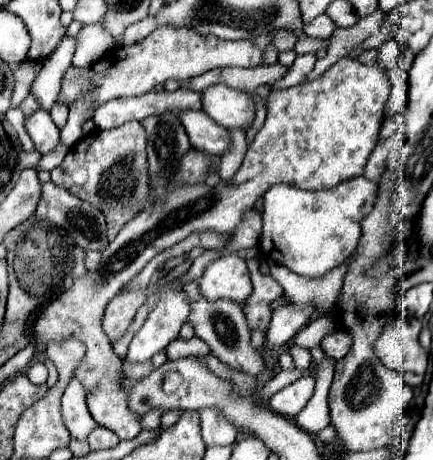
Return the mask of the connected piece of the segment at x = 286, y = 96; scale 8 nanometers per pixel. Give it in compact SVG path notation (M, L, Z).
M342 57L326 73L322 73L320 77L316 77L308 83L288 87L288 89L270 91L266 121L264 121L262 129L256 133L254 143L248 145L246 157L240 165L240 171L234 175L232 181L228 181L228 183L220 181L216 187L208 187L204 183L200 183L196 187L178 187L172 193L168 193L162 201L144 209L140 215L130 219L120 229L120 233L116 235L114 241L108 243L108 247L102 251L100 267L96 271L86 271L80 279L74 279L70 289L60 293L54 301L50 301L48 305L44 305L38 311L38 315L34 317L34 321L30 325L32 337L38 343L50 345L50 343L62 341L66 337L76 337L86 345L86 353L84 353L82 361L78 363L74 377L84 385L84 389L88 393L88 399L86 399L88 409L100 427L114 431L120 439L134 439L142 431L140 417L132 415L132 411L128 411L128 401L126 401L128 397L120 387L120 383L124 379L122 359L112 351L112 343L102 329L104 309L110 303L110 299L128 281L132 281L146 267L146 263L150 259L154 259L160 251L176 245L192 231L232 233L242 223L244 213L248 209L252 209L256 199L262 197L272 185L288 183L288 185L294 185L300 189L316 191L316 189L334 187L334 185L342 183L344 179L352 179L356 175L362 175L364 165L366 165L372 149L378 143L378 135L380 135L380 127L382 127L382 119L384 119L384 107L386 107L390 92L391 83L388 81L388 77L376 65L364 65L358 59L350 59L350 57Z

